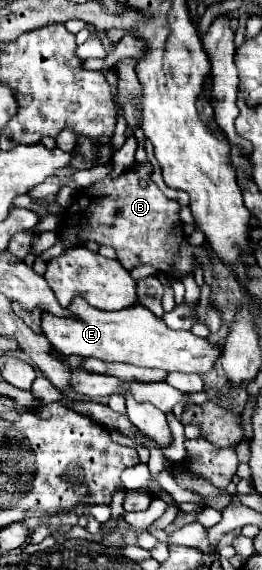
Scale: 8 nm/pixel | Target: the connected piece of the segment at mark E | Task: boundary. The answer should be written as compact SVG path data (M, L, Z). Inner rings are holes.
M76 297L70 307L70 317L56 317L48 311L42 313L42 335L52 343L52 347L64 355L96 357L104 363L130 363L140 367L156 367L164 371L182 371L182 373L206 373L212 369L216 357L220 355L218 345L208 343L202 337L196 337L190 331L174 331L166 323L154 317L146 307L132 305L120 311L100 311Z

